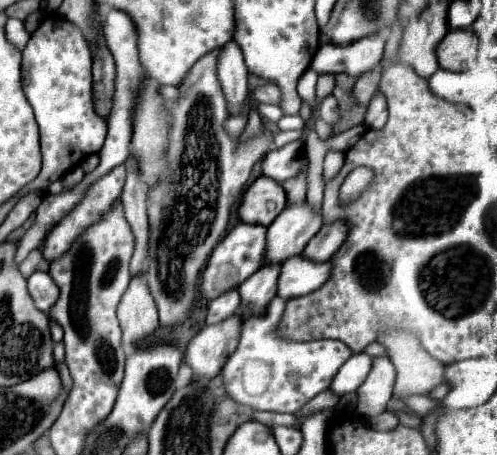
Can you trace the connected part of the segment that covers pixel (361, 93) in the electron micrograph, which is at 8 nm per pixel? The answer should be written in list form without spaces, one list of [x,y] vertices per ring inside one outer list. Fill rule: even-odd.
[[[382,62],[376,68],[372,68],[370,72],[366,72],[362,78],[358,78],[358,82],[354,86],[354,98],[358,100],[358,104],[368,106],[374,92],[378,90],[380,76],[382,76]]]

